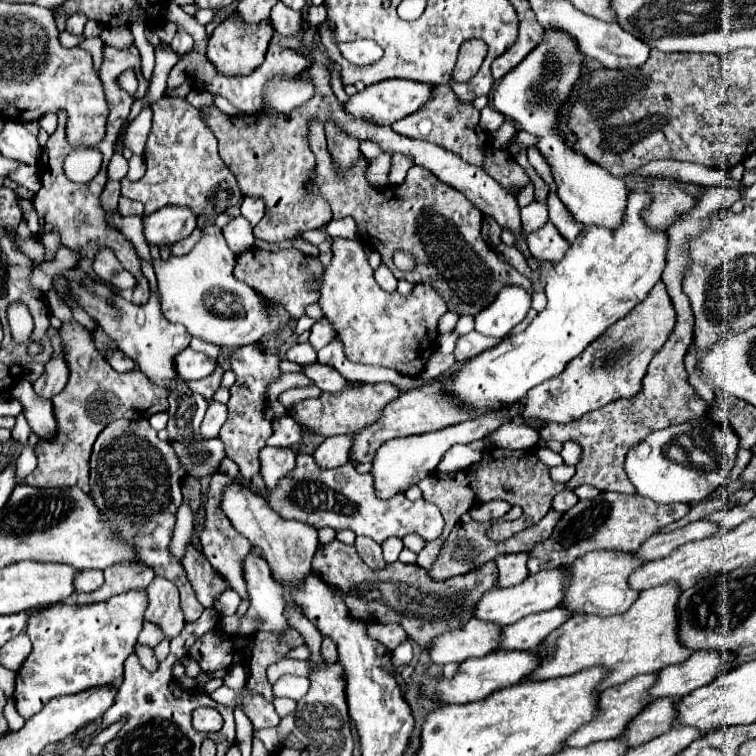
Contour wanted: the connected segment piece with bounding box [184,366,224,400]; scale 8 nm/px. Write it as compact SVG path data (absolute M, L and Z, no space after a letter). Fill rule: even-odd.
M218 366L210 376L202 378L202 380L190 380L190 382L184 382L184 384L188 384L188 388L190 388L192 392L198 392L198 394L202 394L202 396L208 400L208 398L212 398L212 394L218 390L222 374L224 374L224 368Z

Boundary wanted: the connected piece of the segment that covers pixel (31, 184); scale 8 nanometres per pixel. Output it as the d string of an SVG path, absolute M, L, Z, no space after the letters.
M23 164L10 174L10 180L26 186L30 192L38 192L40 190L40 178L38 178L38 167L37 165L25 165Z

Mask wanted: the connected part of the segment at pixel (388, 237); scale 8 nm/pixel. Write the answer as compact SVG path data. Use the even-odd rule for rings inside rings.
M318 118L310 120L308 124L310 124L308 126L308 142L310 142L310 148L316 156L316 166L314 166L314 178L310 178L310 182L306 184L306 192L312 194L312 196L322 196L330 204L332 220L352 216L356 220L358 234L360 236L370 236L370 246L380 252L382 262L392 270L392 274L398 280L402 280L402 276L404 276L404 280L408 280L412 284L426 282L430 286L434 286L434 290L446 300L448 310L456 312L458 316L464 316L464 314L476 316L476 314L480 314L484 308L488 308L488 304L492 304L496 300L498 292L502 288L510 286L510 284L522 286L528 294L534 294L532 282L526 280L516 270L510 270L510 266L506 266L504 262L498 262L498 256L494 254L494 250L490 250L490 246L482 240L482 236L480 236L482 212L466 196L462 196L462 192L454 190L446 182L438 180L430 170L420 168L420 166L408 170L406 182L402 182L402 186L386 186L384 190L378 192L374 186L370 186L368 178L362 176L365 175L368 165L366 158L360 158L350 170L336 170L334 162L330 160L332 156L328 152L324 126L320 124ZM394 250L412 252L416 256L416 262L418 262L416 268L408 274L402 274L400 270L396 270L396 266L392 266L392 252Z

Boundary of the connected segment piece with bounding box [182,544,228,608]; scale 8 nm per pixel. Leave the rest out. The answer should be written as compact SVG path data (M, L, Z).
M190 544L190 550L186 550L186 558L182 558L182 566L188 574L188 580L196 592L198 602L204 608L212 608L214 600L228 588L227 582L222 582L218 574L214 574L212 566L206 562L206 558L194 550Z

